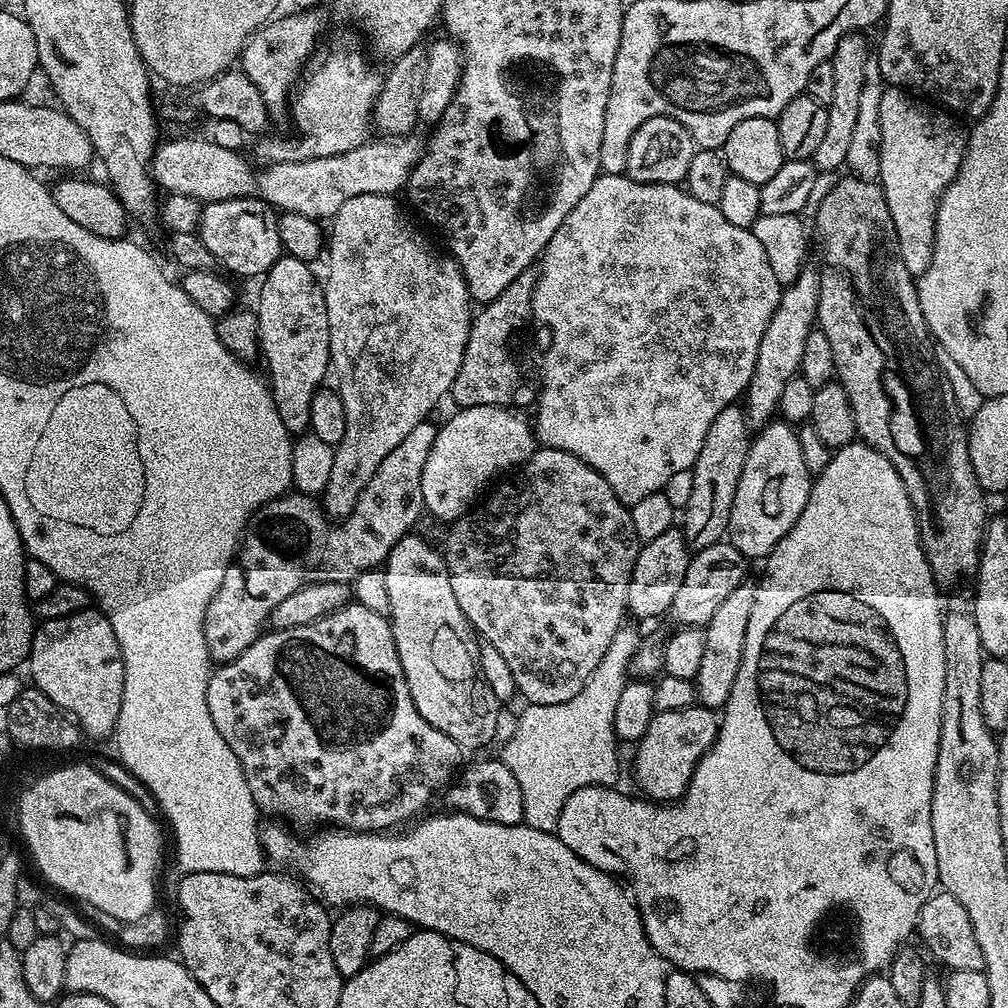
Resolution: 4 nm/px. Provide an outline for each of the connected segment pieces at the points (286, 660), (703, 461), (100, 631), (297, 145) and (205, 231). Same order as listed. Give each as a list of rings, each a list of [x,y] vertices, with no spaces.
[[[349,602],[318,622],[310,622],[306,626],[281,632],[265,631],[245,652],[238,654],[238,658],[221,663],[217,668],[220,669],[217,672],[215,669],[209,675],[206,686],[206,706],[210,706],[210,718],[214,718],[218,734],[226,738],[226,746],[234,750],[234,758],[238,758],[242,774],[246,774],[246,786],[250,786],[250,794],[257,809],[261,813],[269,812],[272,815],[269,817],[279,818],[289,825],[320,824],[316,826],[335,826],[349,832],[380,834],[385,830],[395,829],[400,826],[395,824],[400,824],[403,820],[410,819],[415,812],[422,811],[431,802],[432,795],[440,787],[443,789],[461,767],[462,749],[450,737],[442,734],[442,730],[434,730],[434,726],[430,726],[430,722],[426,722],[426,718],[418,714],[418,706],[414,706],[414,698],[410,698],[410,686],[406,686],[406,678],[402,674],[402,662],[394,646],[392,625],[389,617],[383,612],[366,610],[366,606]]]
[[[730,406],[710,422],[710,430],[706,430],[706,442],[702,442],[702,450],[698,450],[698,458],[692,464],[690,477],[692,485],[688,488],[688,501],[684,504],[684,524],[682,531],[684,541],[689,549],[699,550],[706,546],[714,546],[725,539],[730,522],[730,506],[734,506],[734,490],[738,490],[738,478],[742,478],[742,466],[746,466],[748,445],[750,443],[750,425],[743,407]]]
[[[96,610],[75,612],[66,618],[54,618],[43,621],[33,631],[32,651],[26,657],[27,667],[32,667],[31,683],[50,702],[54,702],[65,714],[72,717],[80,726],[85,737],[93,736],[100,740],[103,736],[111,737],[116,731],[118,710],[122,710],[122,690],[124,689],[124,663],[118,646],[118,638],[114,638],[114,630],[103,614]]]
[[[340,36],[337,38],[336,42],[329,46],[328,49],[325,50],[324,53],[321,51],[319,55],[315,57],[305,67],[302,73],[302,79],[297,83],[294,89],[294,95],[291,97],[290,100],[290,116],[292,112],[292,124],[296,127],[296,136],[272,136],[269,140],[264,140],[261,142],[260,145],[256,148],[256,156],[255,159],[264,164],[281,164],[282,162],[286,162],[287,160],[309,160],[310,158],[330,158],[334,154],[346,154],[346,150],[354,150],[358,145],[365,143],[369,139],[368,135],[368,128],[370,132],[370,125],[372,124],[372,107],[374,106],[374,102],[376,101],[376,96],[380,92],[380,86],[382,83],[382,76],[381,73],[378,71],[375,72],[374,69],[368,65],[369,57],[365,55],[363,56],[360,53],[360,48],[358,45],[355,44],[354,41],[351,40],[348,36]]]
[[[251,196],[205,203],[200,210],[198,235],[213,261],[221,264],[219,267],[225,273],[233,272],[236,276],[263,277],[284,252],[277,209]]]

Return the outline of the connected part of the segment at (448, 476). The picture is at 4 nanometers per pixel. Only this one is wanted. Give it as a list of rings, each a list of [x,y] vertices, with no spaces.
[[[508,406],[461,408],[453,411],[453,416],[444,425],[441,423],[437,427],[434,446],[430,446],[430,458],[426,458],[426,466],[422,466],[422,498],[427,515],[437,516],[445,522],[458,519],[477,503],[478,497],[497,479],[495,476],[499,472],[507,473],[509,470],[515,470],[532,457],[532,453],[538,447],[533,425],[529,421],[527,424],[518,413],[511,412],[512,410]]]

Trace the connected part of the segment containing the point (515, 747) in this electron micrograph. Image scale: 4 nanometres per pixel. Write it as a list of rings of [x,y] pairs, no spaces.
[[[622,626],[618,634],[614,634],[610,650],[602,654],[602,662],[594,666],[594,674],[586,678],[586,686],[582,686],[582,690],[578,690],[574,698],[569,698],[566,702],[554,702],[554,706],[528,704],[520,717],[516,717],[508,706],[501,707],[498,711],[498,719],[494,721],[494,741],[497,745],[508,744],[504,748],[502,759],[506,766],[510,766],[510,774],[518,778],[518,786],[522,790],[523,823],[529,824],[534,830],[555,832],[562,806],[566,806],[566,798],[570,798],[574,790],[582,790],[595,784],[612,786],[617,783],[620,760],[616,757],[616,733],[612,731],[614,709],[618,707],[618,697],[622,690],[630,683],[632,659],[642,643],[642,637],[628,627]]]

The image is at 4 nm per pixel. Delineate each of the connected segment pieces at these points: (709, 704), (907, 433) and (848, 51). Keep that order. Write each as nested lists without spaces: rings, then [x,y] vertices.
[[[745,582],[718,606],[718,611],[710,622],[705,624],[702,631],[704,633],[704,645],[702,646],[702,663],[698,665],[698,674],[695,678],[696,699],[699,707],[710,708],[713,710],[723,709],[724,704],[730,698],[730,690],[734,690],[734,678],[738,678],[738,666],[742,666],[742,652],[746,646],[746,626],[750,623],[750,614],[754,607],[754,598],[756,597],[757,585],[751,582]]]
[[[848,174],[845,180],[840,180],[820,200],[816,208],[816,240],[820,243],[820,297],[816,311],[816,324],[819,331],[830,338],[830,350],[834,350],[834,366],[838,383],[846,390],[850,398],[850,406],[854,410],[857,437],[868,444],[878,454],[882,454],[898,470],[902,478],[902,486],[906,486],[906,494],[910,498],[912,508],[916,512],[916,524],[920,527],[920,545],[928,559],[932,577],[937,585],[956,584],[959,580],[975,577],[976,569],[980,566],[980,548],[984,545],[984,532],[988,529],[990,513],[986,493],[980,488],[978,478],[975,477],[974,466],[971,465],[970,450],[968,449],[968,428],[966,420],[960,415],[956,405],[954,392],[946,374],[940,368],[935,358],[934,341],[928,331],[928,323],[924,321],[922,306],[918,302],[916,293],[916,280],[906,270],[906,262],[902,260],[900,245],[902,237],[894,230],[894,218],[890,218],[890,206],[886,204],[886,194],[880,189],[879,183],[871,179],[861,179],[857,175]]]
[[[848,33],[839,40],[838,46],[832,55],[830,63],[834,66],[834,98],[826,106],[828,109],[826,135],[822,138],[821,145],[815,151],[813,156],[813,165],[820,171],[832,172],[846,164],[848,150],[852,141],[854,127],[858,115],[858,105],[860,101],[860,92],[864,82],[864,67],[870,49],[863,37],[863,33]]]

